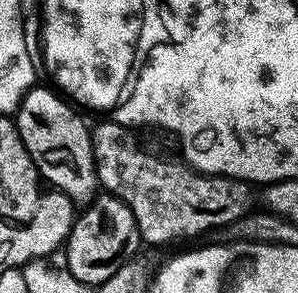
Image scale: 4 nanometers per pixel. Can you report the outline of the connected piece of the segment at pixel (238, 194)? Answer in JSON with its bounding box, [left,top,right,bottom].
[91,119,254,246]

